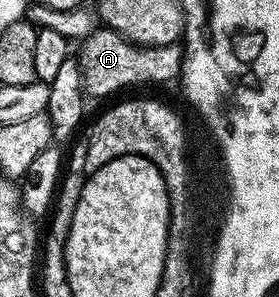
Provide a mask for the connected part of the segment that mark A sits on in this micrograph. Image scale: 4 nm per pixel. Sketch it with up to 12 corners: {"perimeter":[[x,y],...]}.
{"perimeter":[[105,26],[78,47],[99,99],[178,80],[182,46],[139,47]]}

